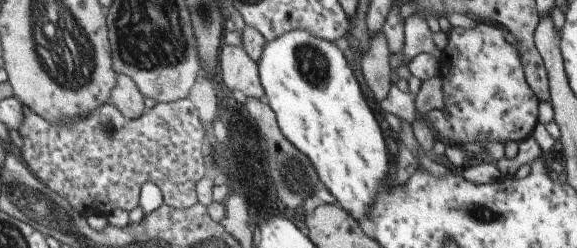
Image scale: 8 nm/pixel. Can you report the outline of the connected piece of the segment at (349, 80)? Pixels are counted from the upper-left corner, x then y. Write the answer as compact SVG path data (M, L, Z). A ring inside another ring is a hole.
M290 29L276 39L265 41L260 59L256 63L265 99L268 107L274 112L278 129L284 139L306 156L323 187L360 227L363 226L364 221L368 220L366 211L370 211L374 197L380 189L385 188L388 159L382 133L372 112L366 106L347 54L339 51L332 42L316 39L308 31Z

